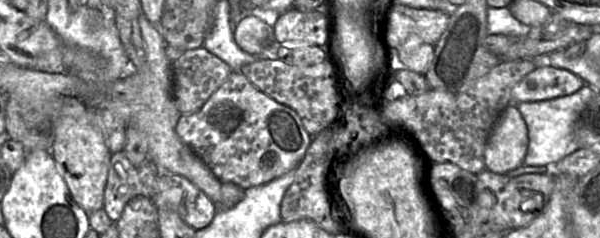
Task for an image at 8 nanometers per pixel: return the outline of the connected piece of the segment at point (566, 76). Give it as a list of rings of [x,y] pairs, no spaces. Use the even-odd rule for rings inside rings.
[[[542,63],[513,87],[511,103],[544,101],[571,95],[584,83],[583,79],[570,71]]]

